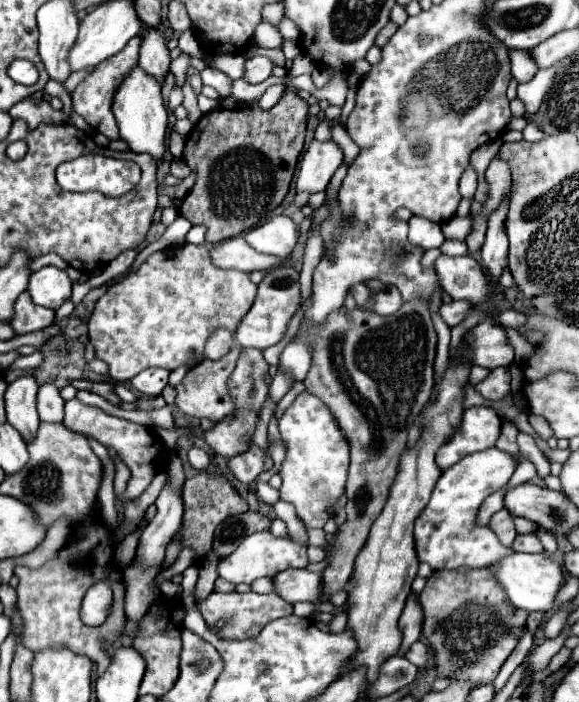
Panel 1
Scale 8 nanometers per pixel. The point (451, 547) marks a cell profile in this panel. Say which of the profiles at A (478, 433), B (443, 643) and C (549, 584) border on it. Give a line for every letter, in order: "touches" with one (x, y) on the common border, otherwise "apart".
A: touches (467, 455)
B: touches (465, 565)
C: touches (504, 556)

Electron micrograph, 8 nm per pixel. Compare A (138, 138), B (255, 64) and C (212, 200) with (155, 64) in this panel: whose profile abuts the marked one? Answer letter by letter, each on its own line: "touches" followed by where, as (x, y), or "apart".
A: touches (149, 74)
B: apart
C: apart

